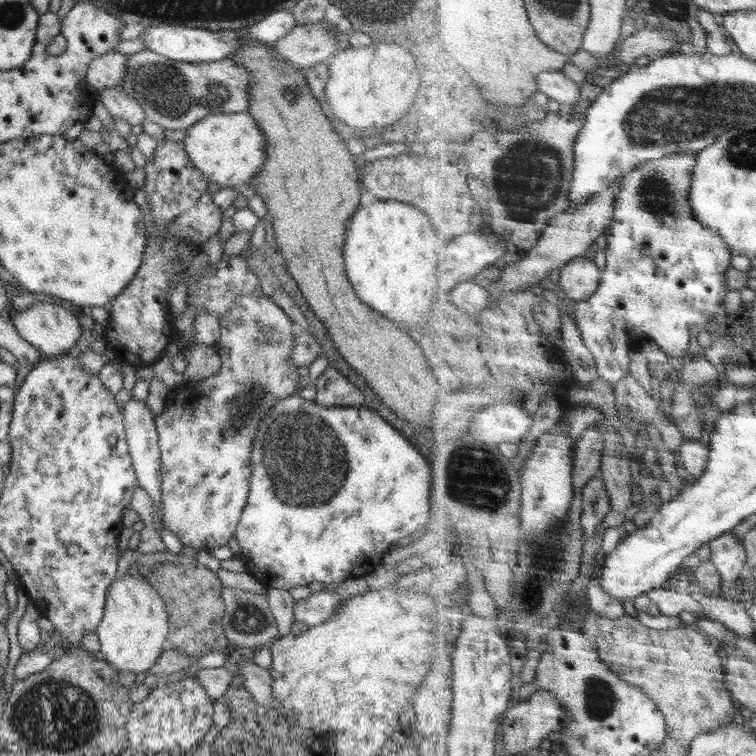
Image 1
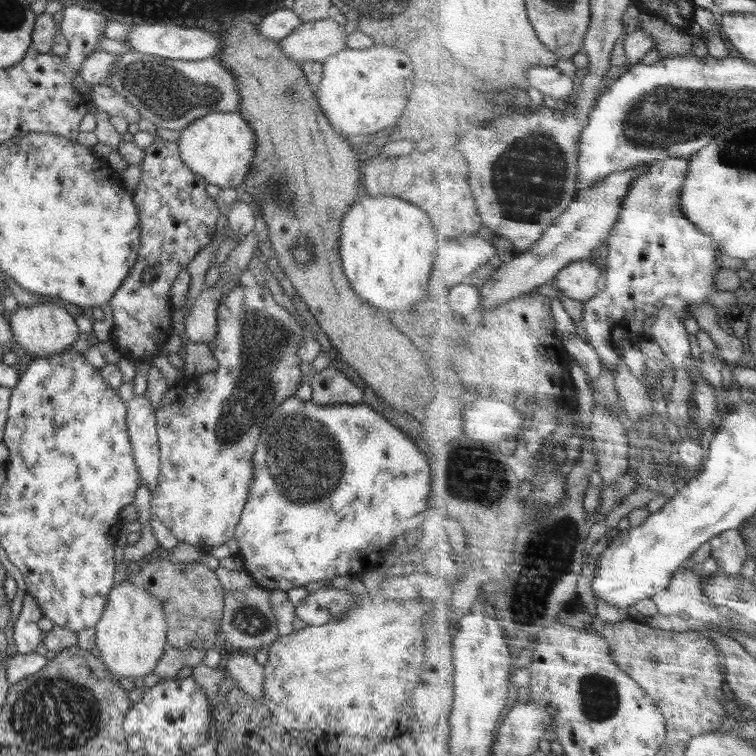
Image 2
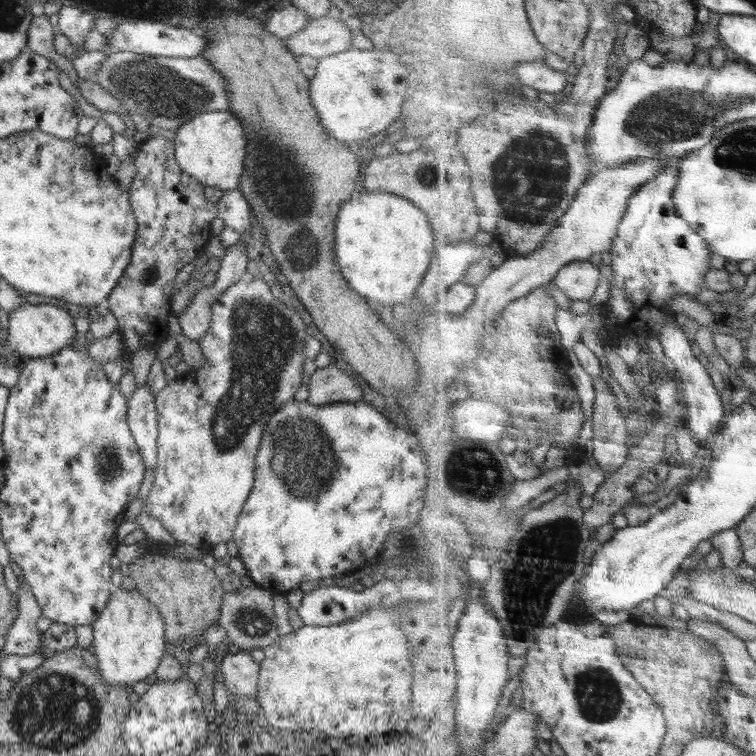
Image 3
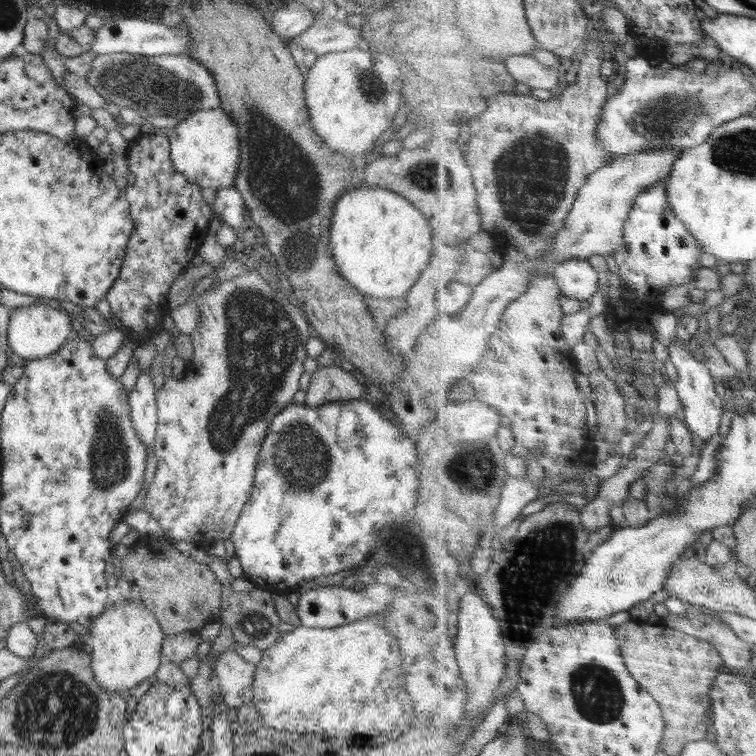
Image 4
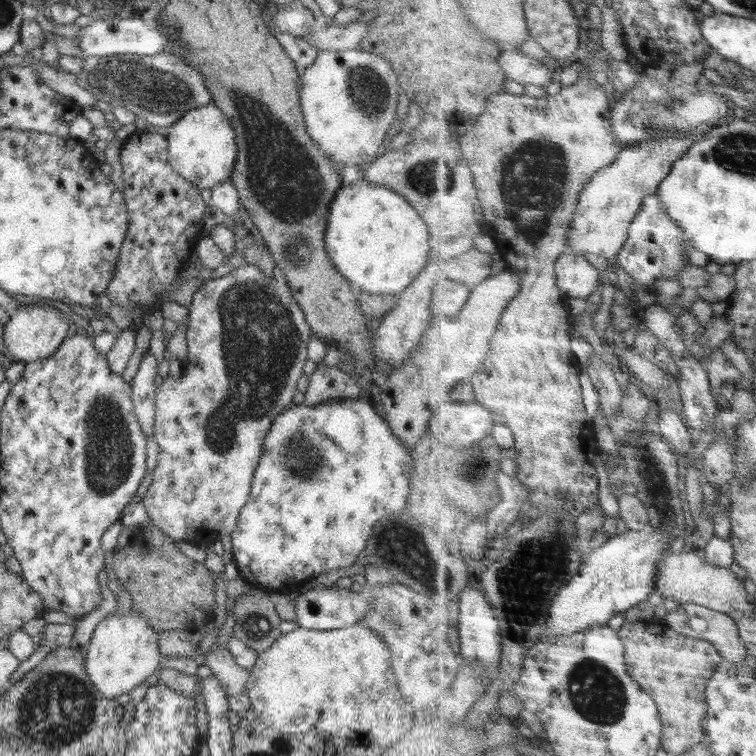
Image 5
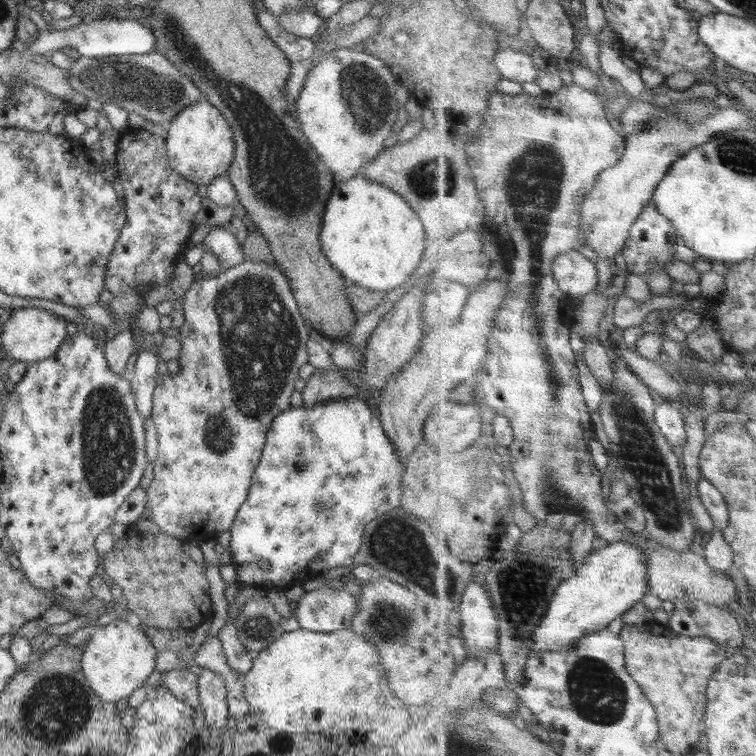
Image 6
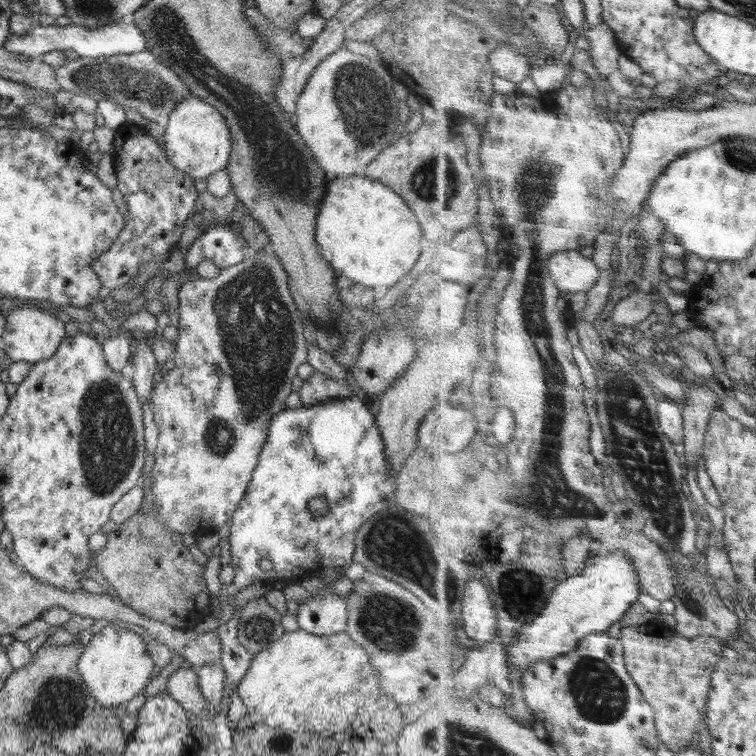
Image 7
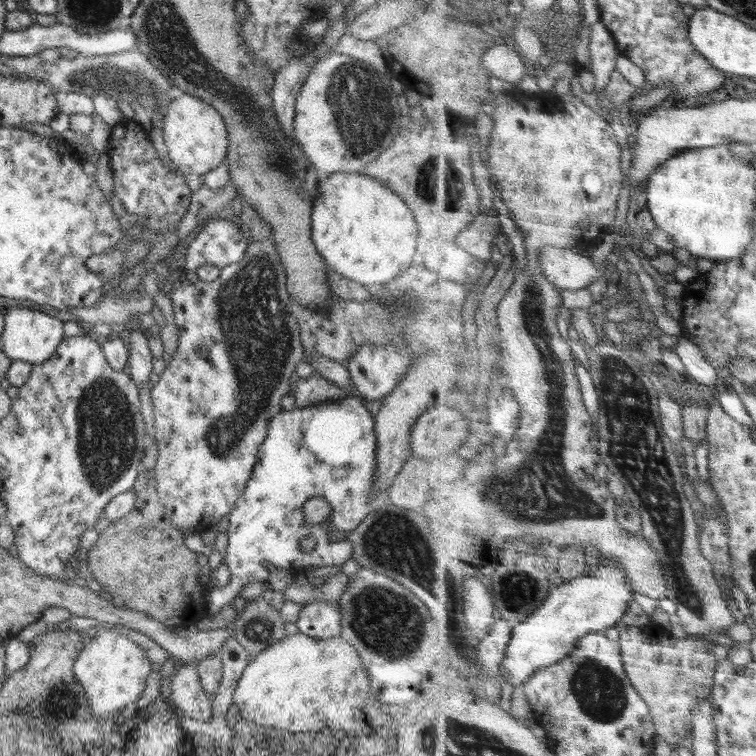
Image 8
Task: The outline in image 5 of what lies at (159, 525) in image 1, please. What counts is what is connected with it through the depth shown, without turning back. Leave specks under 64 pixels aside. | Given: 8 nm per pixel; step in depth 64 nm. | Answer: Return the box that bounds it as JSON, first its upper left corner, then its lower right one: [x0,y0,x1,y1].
[130,353,158,438]

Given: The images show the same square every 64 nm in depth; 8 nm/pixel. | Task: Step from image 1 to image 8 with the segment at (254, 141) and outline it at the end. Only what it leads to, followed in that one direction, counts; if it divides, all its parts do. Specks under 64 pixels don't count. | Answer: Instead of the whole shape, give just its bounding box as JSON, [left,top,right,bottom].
[161,93,228,177]

